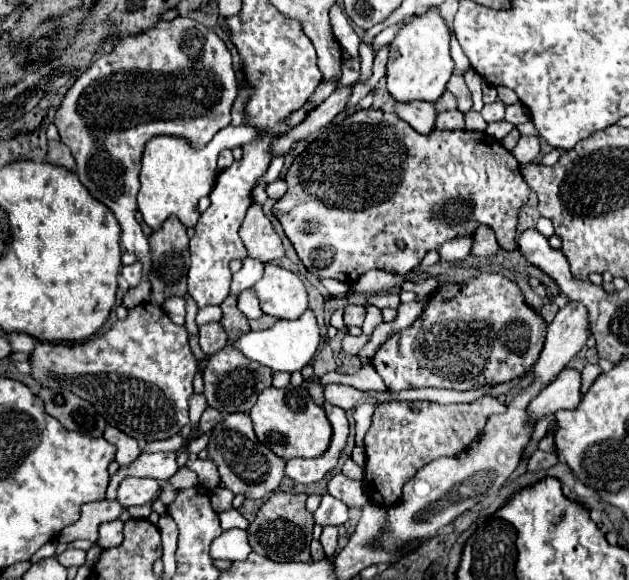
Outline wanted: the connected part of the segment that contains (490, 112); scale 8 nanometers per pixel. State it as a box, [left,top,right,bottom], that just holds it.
[482,100,506,122]

